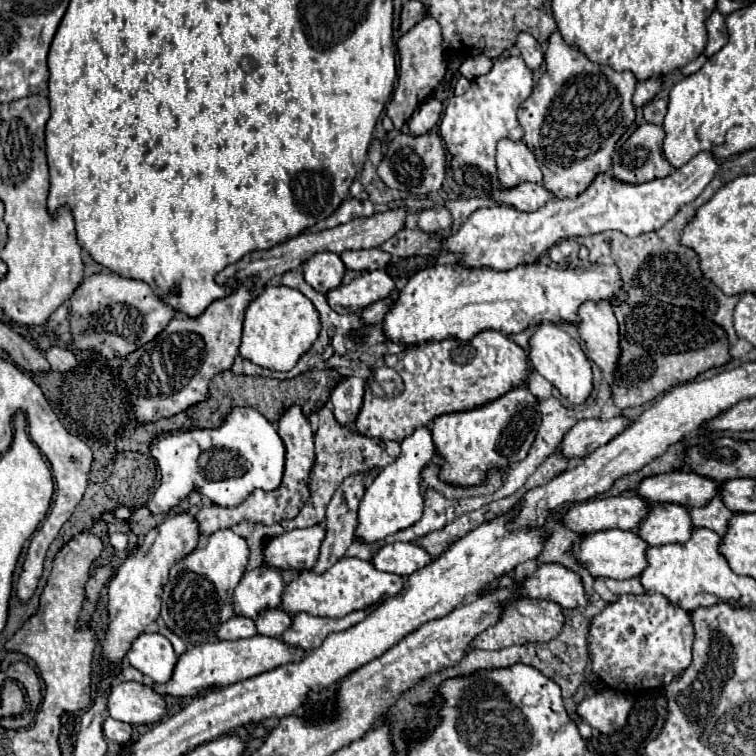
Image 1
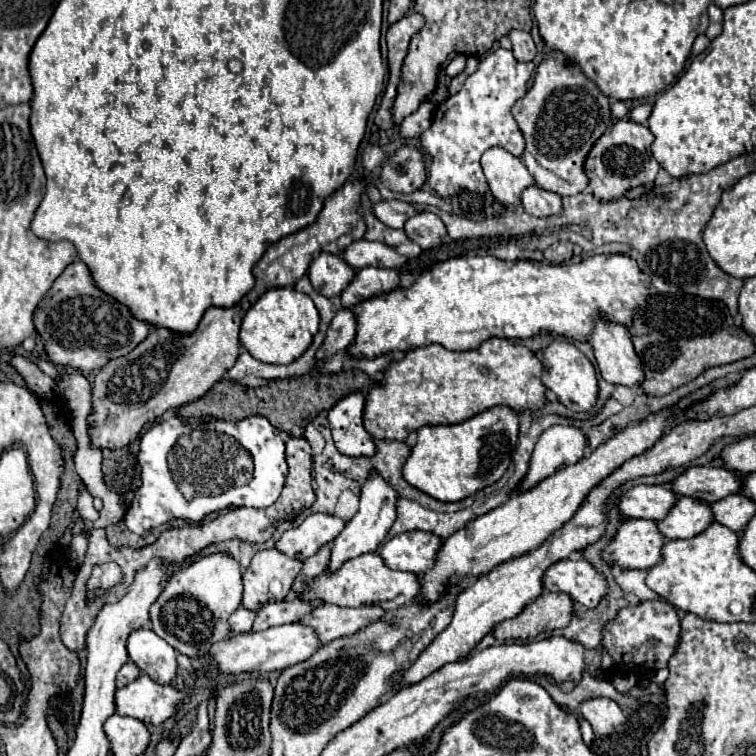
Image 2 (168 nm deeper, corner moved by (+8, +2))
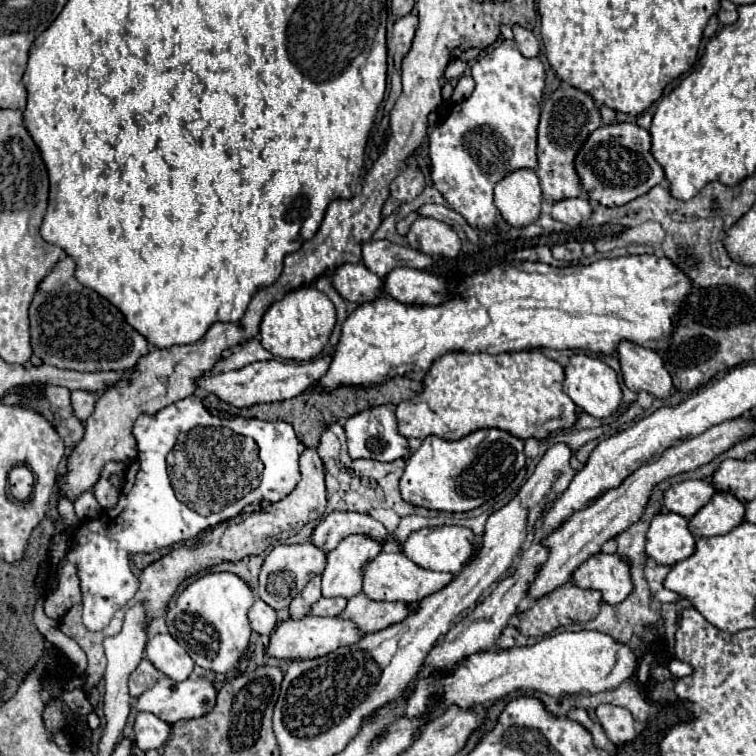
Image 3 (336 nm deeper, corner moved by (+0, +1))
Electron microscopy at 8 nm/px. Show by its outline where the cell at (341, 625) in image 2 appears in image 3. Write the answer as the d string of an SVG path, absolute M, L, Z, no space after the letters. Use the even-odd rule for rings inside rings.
M356 595L348 599L346 609L342 611L342 619L348 619L358 625L362 633L374 633L380 629L386 629L398 621L402 621L412 607L398 605L398 603L376 603L366 601L366 597Z

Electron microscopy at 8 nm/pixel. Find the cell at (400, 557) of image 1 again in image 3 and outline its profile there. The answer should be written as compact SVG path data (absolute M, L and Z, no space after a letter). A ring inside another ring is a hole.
M434 527L434 529L420 529L412 533L406 543L402 545L402 553L416 563L420 569L432 569L432 571L446 571L452 575L458 575L460 569L472 559L476 551L476 537L466 527ZM474 539L474 543L472 543Z

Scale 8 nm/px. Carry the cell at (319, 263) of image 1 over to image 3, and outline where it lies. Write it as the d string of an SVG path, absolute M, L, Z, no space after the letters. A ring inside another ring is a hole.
M364 263L340 265L332 275L332 285L342 299L354 303L374 301L382 295L382 279L368 271Z

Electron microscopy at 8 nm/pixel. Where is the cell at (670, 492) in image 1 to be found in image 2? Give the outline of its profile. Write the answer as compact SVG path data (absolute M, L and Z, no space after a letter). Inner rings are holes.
M692 466L672 482L672 490L706 502L718 502L730 494L738 494L742 476L724 466Z

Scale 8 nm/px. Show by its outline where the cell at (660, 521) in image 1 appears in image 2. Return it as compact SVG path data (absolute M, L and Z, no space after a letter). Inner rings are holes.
M682 496L678 498L676 506L668 512L668 516L658 522L658 528L670 540L694 538L714 522L714 514L710 512L710 508L710 502Z

